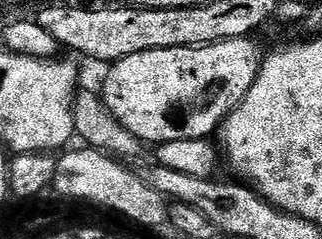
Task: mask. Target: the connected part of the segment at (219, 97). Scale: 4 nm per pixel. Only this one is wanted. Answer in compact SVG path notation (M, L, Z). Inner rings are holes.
M254 36L225 39L212 45L169 47L161 51L141 51L137 55L125 55L110 66L103 81L101 96L105 107L138 141L158 147L165 143L177 143L181 139L202 141L210 138L223 121L245 99L249 87L257 79L263 65L265 49L255 42Z

